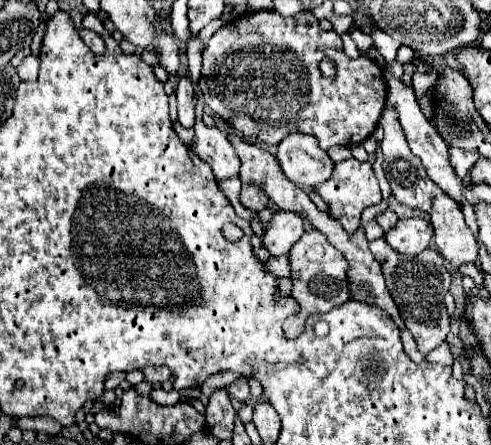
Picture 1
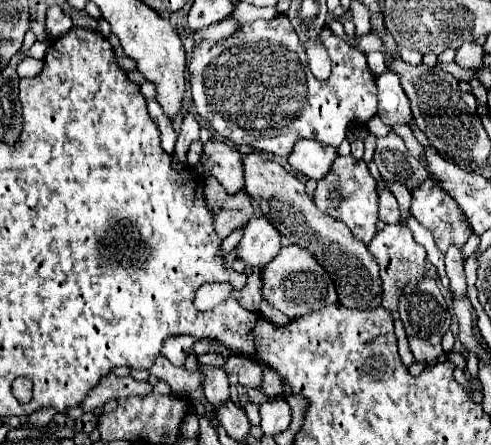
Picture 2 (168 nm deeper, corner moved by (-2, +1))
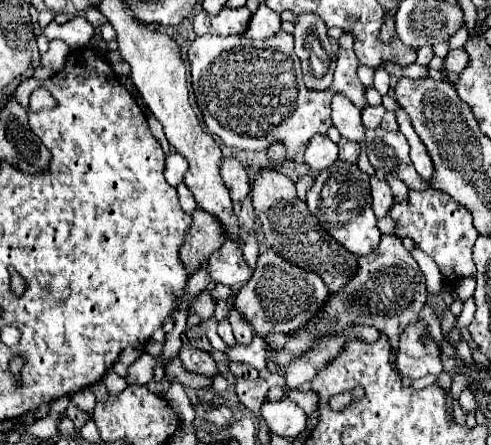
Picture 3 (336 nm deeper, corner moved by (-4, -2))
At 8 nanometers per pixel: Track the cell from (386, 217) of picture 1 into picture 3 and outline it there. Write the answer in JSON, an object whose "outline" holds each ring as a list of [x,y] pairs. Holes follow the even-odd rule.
{"outline":[[[371,178],[371,196],[373,196],[373,212],[377,218],[389,216],[391,210],[391,202],[393,202],[393,194],[389,190],[389,184],[385,180],[379,178]]]}

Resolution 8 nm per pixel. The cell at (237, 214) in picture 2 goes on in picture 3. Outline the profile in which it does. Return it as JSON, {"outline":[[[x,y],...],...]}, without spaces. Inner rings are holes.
{"outline":[[[197,206],[193,212],[191,234],[183,242],[183,248],[179,250],[183,264],[191,268],[191,276],[197,272],[197,268],[205,258],[209,258],[213,252],[217,252],[217,248],[223,246],[225,240],[227,240],[227,234],[221,222],[213,214]]]}

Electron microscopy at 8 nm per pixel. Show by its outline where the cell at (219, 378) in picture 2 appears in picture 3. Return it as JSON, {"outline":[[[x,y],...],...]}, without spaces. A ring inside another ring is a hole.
{"outline":[[[189,344],[189,346],[181,346],[179,358],[181,358],[183,366],[185,366],[189,372],[197,372],[197,374],[201,374],[201,376],[205,376],[205,378],[211,378],[211,380],[213,380],[217,374],[221,374],[219,368],[217,368],[217,364],[215,364],[215,360],[213,360],[207,352],[203,352],[203,350],[199,350],[199,348],[193,348],[191,344]]]}

